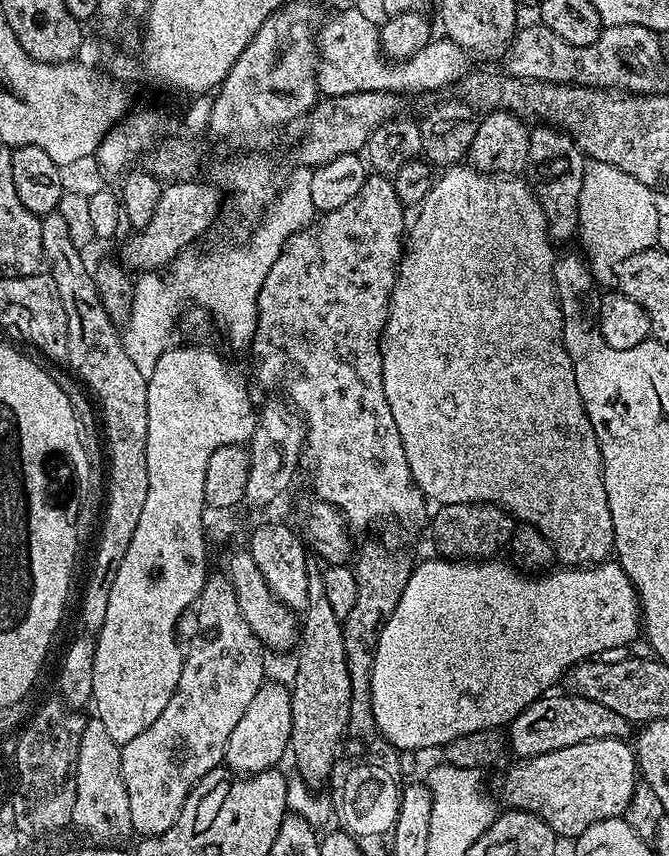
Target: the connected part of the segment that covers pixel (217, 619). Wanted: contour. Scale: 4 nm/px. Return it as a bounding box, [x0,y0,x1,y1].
[120,574,266,838]

